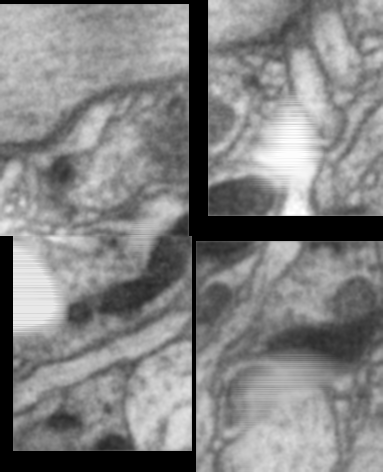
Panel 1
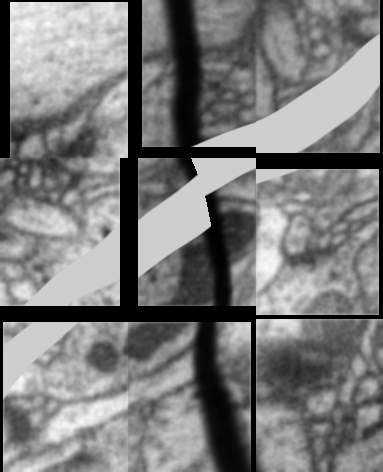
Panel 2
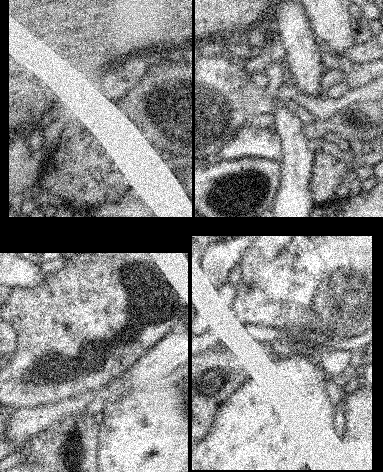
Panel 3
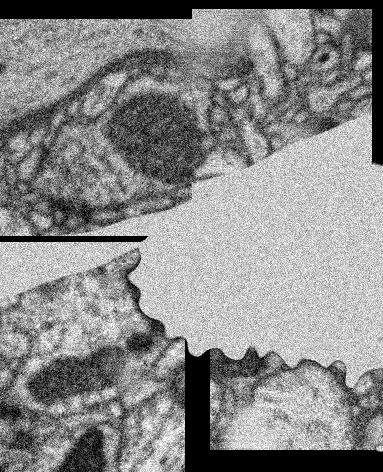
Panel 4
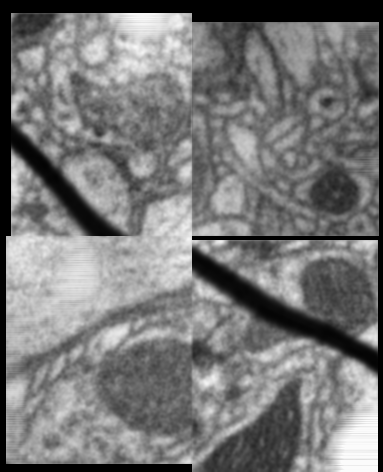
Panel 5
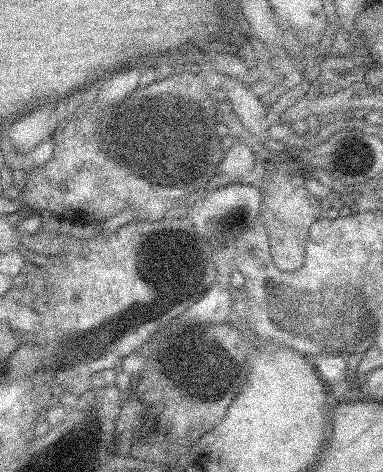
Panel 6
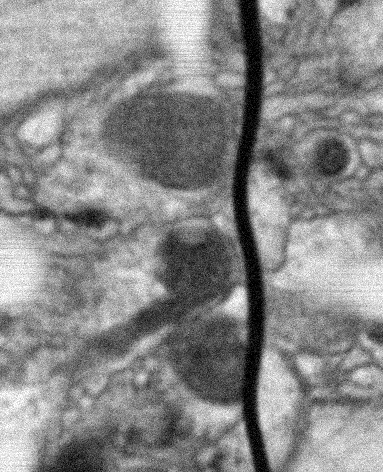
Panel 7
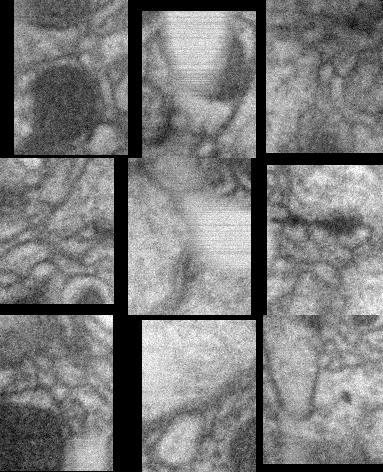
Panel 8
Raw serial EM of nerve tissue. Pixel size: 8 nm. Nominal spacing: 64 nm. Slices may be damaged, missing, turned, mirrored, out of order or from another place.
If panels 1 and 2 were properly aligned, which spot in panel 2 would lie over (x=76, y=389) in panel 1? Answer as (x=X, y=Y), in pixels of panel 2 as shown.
(x=99, y=431)

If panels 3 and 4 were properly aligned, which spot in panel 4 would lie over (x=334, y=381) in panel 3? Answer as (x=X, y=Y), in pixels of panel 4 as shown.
(x=358, y=405)

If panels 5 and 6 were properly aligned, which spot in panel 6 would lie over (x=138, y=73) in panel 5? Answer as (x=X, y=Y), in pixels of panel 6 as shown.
(x=329, y=280)

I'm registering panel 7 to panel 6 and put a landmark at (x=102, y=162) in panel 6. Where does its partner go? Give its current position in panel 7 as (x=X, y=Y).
(x=113, y=162)

